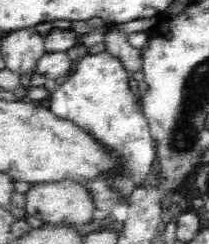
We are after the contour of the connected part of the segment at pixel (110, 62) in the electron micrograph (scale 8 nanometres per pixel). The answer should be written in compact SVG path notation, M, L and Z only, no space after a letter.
M107 50L95 54L82 52L65 83L56 85L48 96L48 109L59 120L73 122L113 157L116 167L103 179L120 200L131 198L143 186L156 158L156 144L138 98L129 88L129 76L121 61Z

